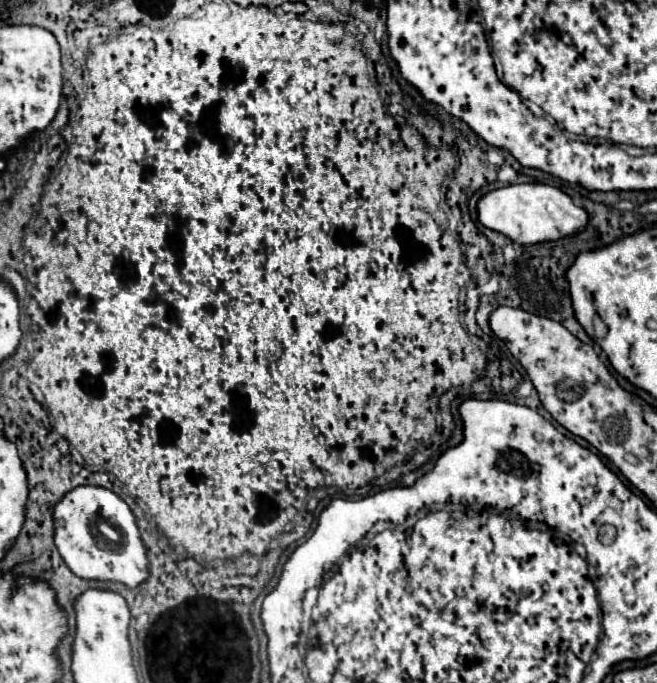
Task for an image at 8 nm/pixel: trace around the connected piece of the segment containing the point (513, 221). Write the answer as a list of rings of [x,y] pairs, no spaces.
[[[520,183],[498,187],[478,199],[478,219],[484,227],[494,229],[514,243],[542,243],[574,235],[584,229],[588,213],[574,205],[572,197],[546,183]]]

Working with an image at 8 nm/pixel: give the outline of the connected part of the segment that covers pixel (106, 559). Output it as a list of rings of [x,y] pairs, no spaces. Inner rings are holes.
[[[76,487],[68,495],[62,497],[62,501],[54,509],[54,543],[70,567],[70,571],[82,579],[96,579],[96,581],[116,581],[126,585],[128,589],[140,587],[150,577],[150,559],[148,559],[148,547],[142,541],[140,529],[136,525],[136,517],[126,505],[124,499],[120,499],[116,493],[104,489],[104,487]]]

